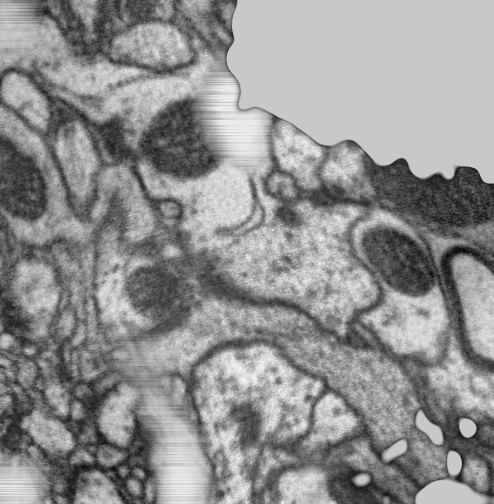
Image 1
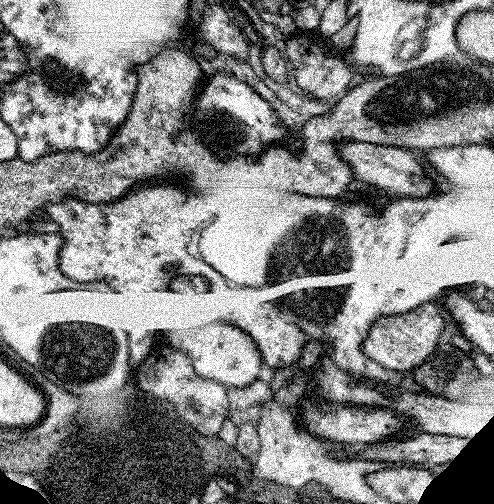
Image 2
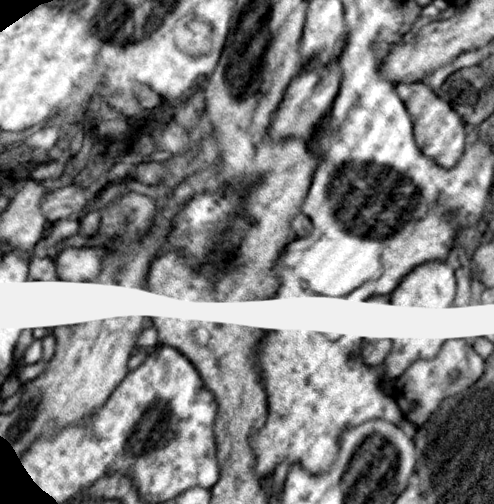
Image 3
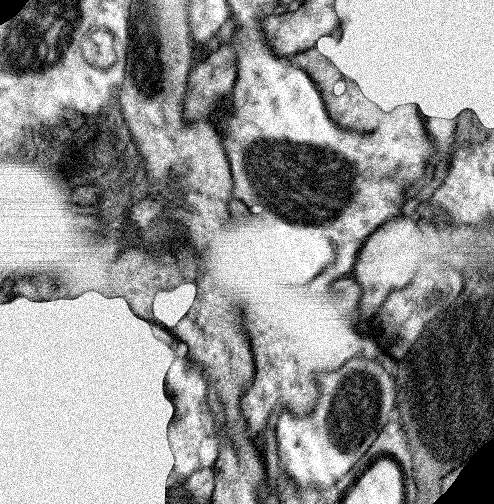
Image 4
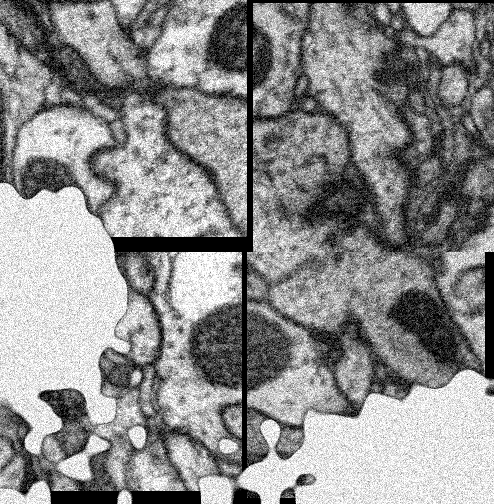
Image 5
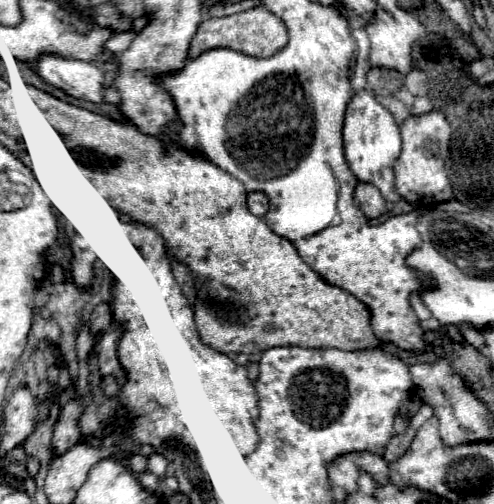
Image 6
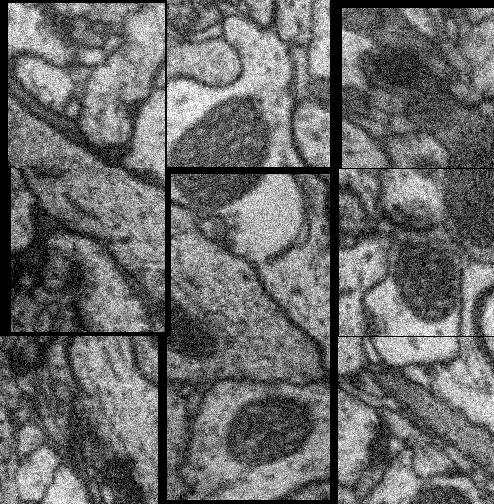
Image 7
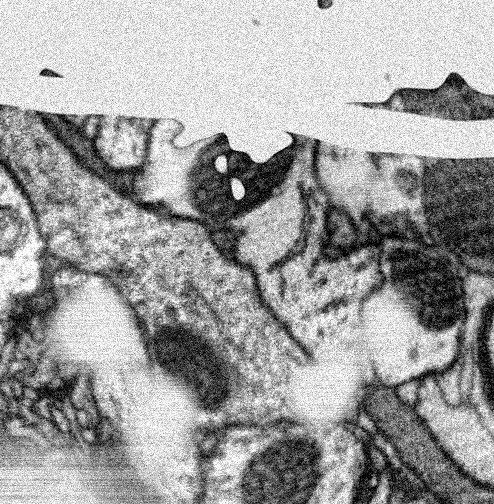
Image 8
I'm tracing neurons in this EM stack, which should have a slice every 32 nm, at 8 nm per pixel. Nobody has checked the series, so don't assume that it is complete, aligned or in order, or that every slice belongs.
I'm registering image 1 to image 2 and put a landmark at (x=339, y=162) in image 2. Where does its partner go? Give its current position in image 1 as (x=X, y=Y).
(x=98, y=187)

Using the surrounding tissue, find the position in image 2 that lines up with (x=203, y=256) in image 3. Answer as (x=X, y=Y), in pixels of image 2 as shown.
(x=214, y=113)

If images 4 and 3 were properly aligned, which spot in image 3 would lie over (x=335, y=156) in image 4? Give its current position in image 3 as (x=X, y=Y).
(x=412, y=181)

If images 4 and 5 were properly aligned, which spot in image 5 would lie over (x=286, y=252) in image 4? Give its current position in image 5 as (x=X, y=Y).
(x=205, y=277)

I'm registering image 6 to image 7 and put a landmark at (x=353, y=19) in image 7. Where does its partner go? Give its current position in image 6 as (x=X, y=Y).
(x=403, y=0)

